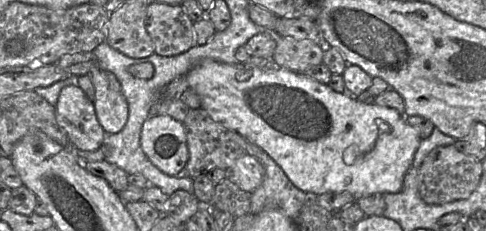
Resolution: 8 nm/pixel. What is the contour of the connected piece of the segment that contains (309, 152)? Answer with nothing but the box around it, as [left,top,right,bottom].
[185,60,422,198]

